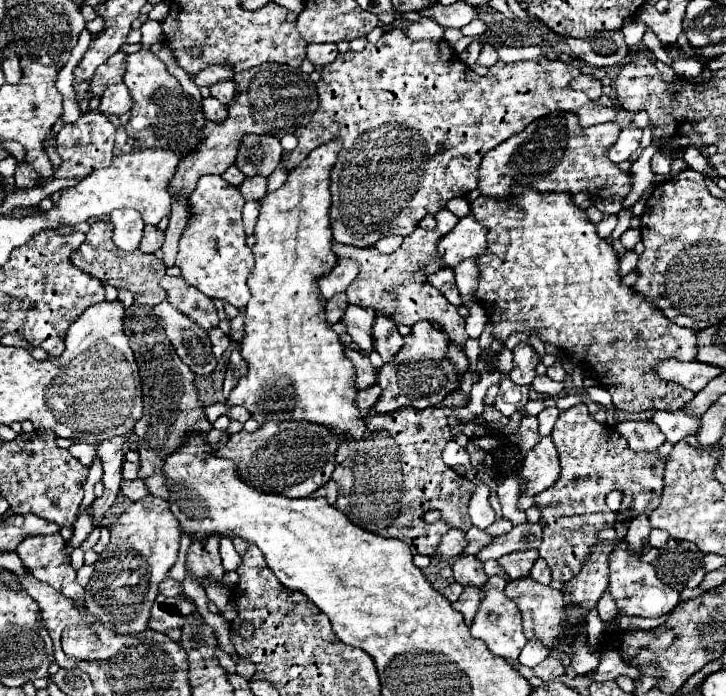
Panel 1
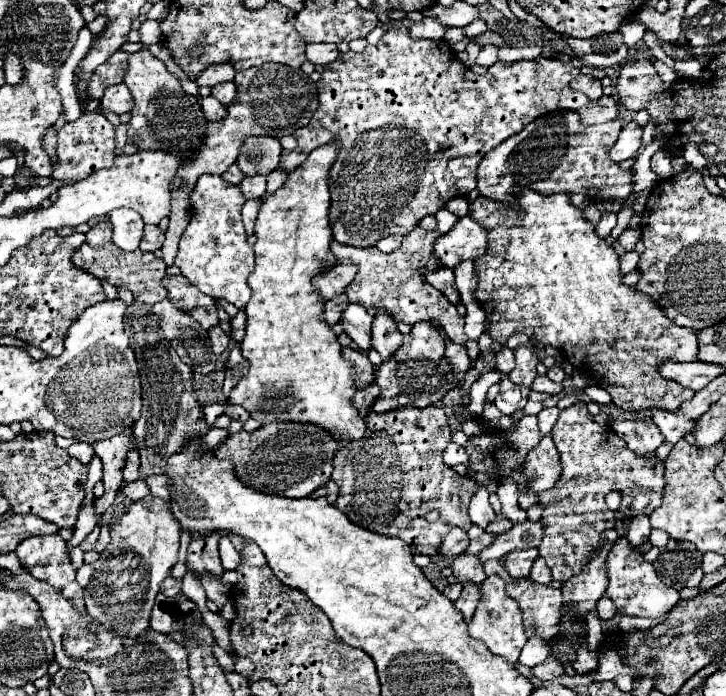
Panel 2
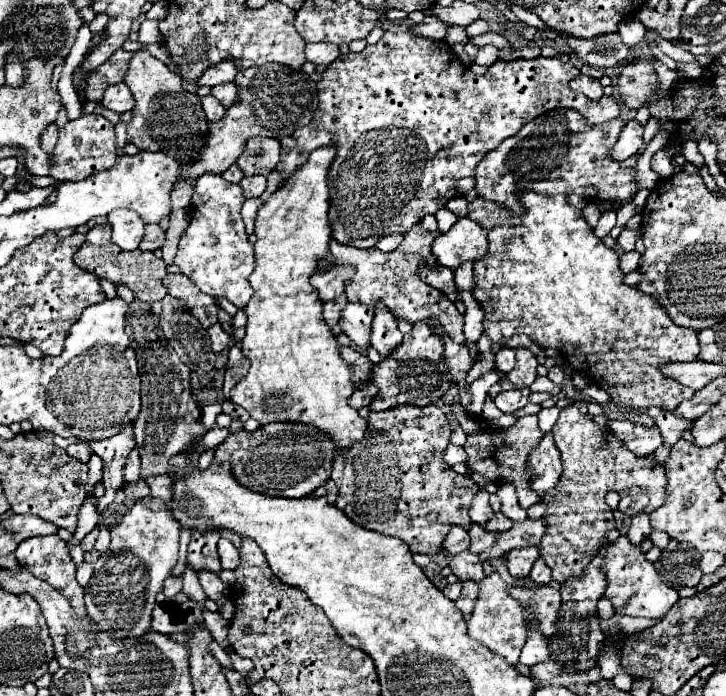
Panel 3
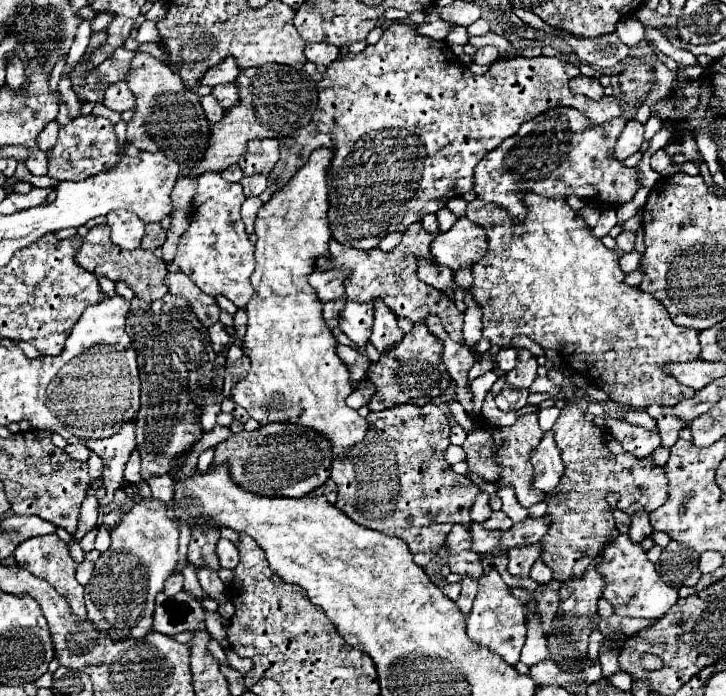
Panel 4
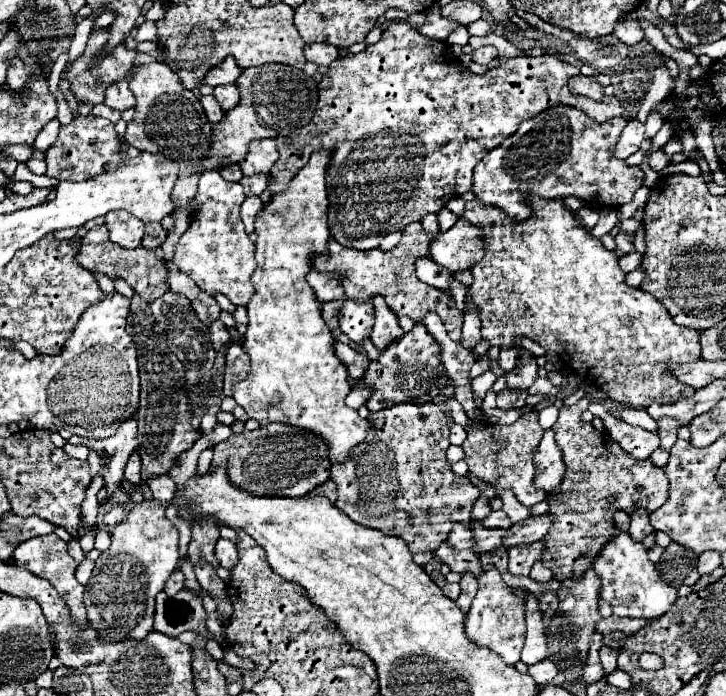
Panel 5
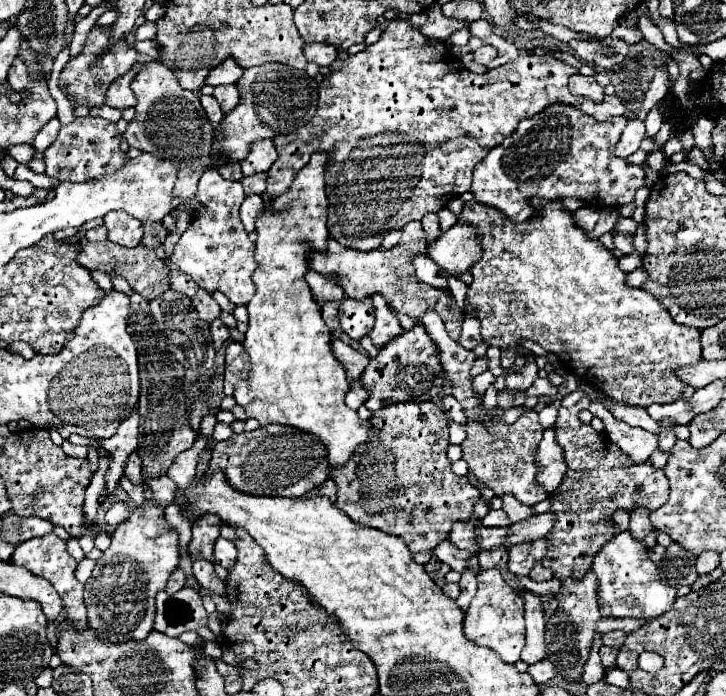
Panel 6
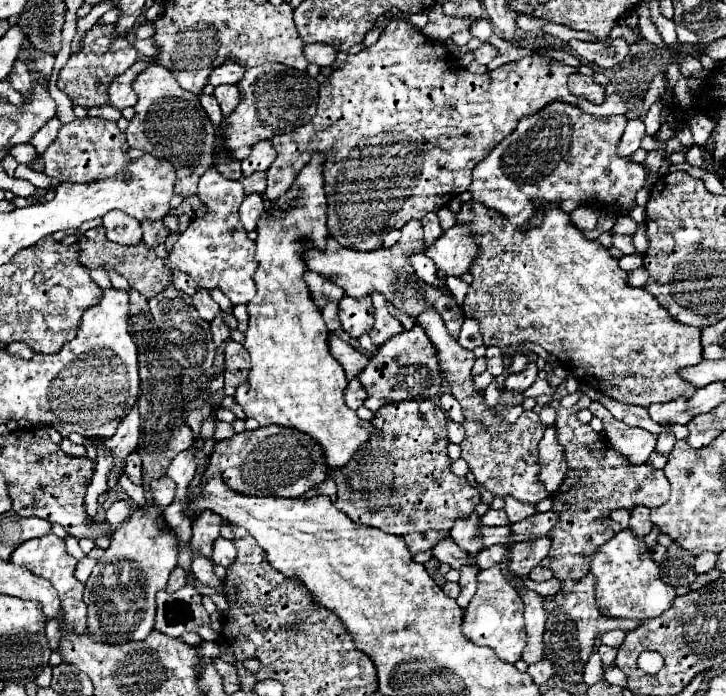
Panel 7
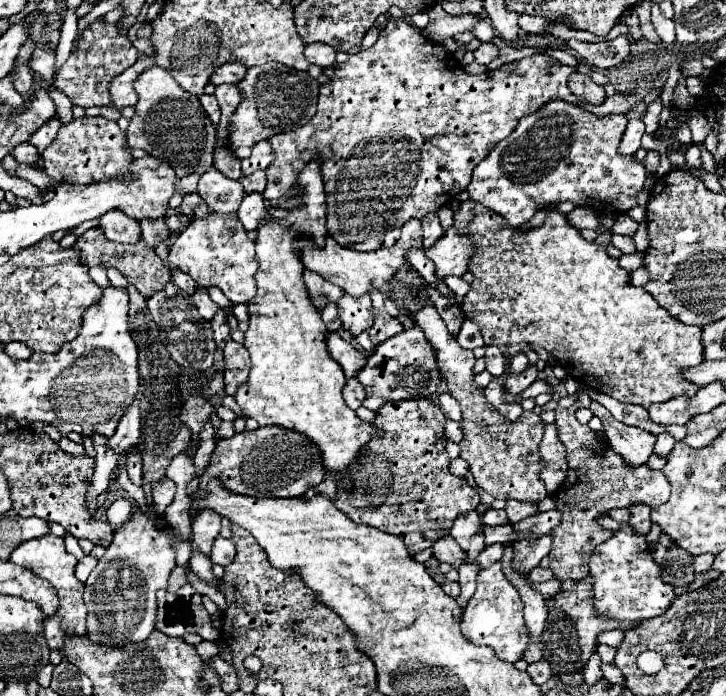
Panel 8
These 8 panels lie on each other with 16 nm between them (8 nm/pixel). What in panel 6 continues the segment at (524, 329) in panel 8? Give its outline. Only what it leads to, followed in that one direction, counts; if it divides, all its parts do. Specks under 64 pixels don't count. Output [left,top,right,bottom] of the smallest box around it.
[458,200,702,408]

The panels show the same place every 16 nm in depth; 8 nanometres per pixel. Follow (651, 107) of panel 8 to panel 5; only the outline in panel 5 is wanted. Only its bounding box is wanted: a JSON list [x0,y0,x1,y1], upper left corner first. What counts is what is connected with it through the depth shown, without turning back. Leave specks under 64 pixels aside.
[644,110,662,138]

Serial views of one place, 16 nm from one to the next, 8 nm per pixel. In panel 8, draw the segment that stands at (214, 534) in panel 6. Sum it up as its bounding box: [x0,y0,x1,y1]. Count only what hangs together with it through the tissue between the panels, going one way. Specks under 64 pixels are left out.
[192,510,222,554]

